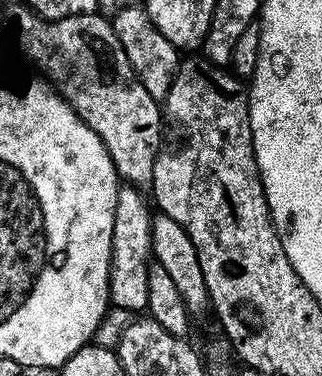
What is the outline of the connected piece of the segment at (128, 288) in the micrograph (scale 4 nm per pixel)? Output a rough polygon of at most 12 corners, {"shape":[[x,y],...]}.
{"shape":[[121,187],[114,210],[108,298],[148,307],[149,201]]}

